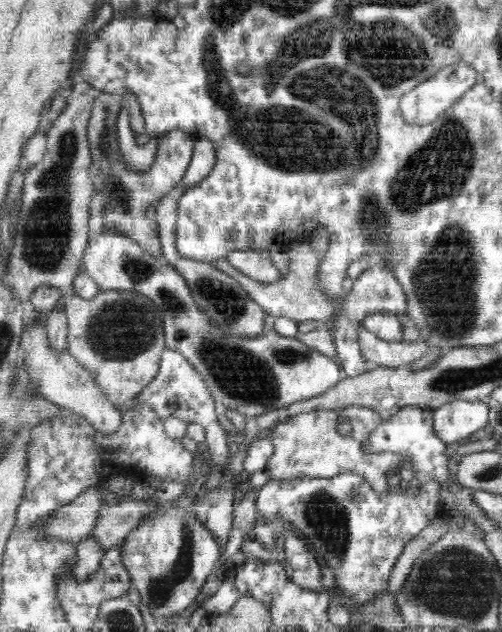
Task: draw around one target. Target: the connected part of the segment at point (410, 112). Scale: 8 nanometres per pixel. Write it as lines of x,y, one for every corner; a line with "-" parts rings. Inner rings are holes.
454,62
440,70
438,74
421,82
414,90
404,94
399,102
399,107
403,119
408,124
415,124
416,126
424,126
424,124
432,124
438,116
444,114
456,100
472,86
475,86
480,80
480,75
473,69
473,66
465,62

